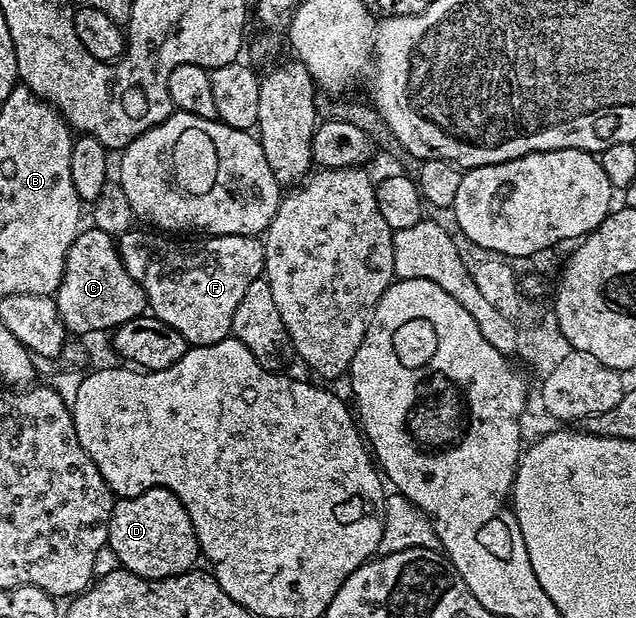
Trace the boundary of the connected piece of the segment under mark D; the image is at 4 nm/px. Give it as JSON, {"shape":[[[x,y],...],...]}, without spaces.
{"shape":[[[149,488],[149,492],[141,492],[141,496],[119,498],[109,520],[107,545],[113,548],[122,569],[142,578],[168,578],[184,574],[187,570],[196,569],[198,562],[195,561],[200,561],[201,558],[193,520],[189,520],[189,512],[185,512],[185,504],[181,504],[181,500],[177,500],[177,496],[165,488]]]}

